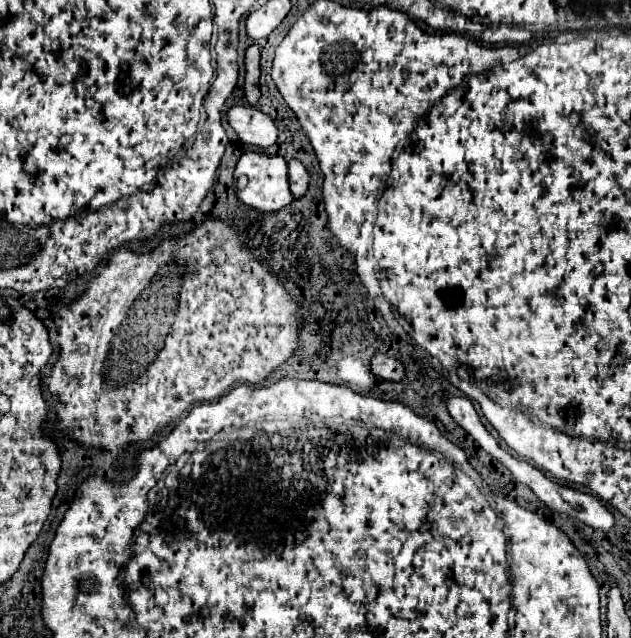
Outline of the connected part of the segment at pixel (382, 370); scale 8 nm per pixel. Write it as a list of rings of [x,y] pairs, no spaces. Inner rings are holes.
[[[377,352],[373,358],[371,358],[371,372],[383,380],[401,380],[405,374],[403,374],[403,364],[395,358],[389,358],[381,352]]]

